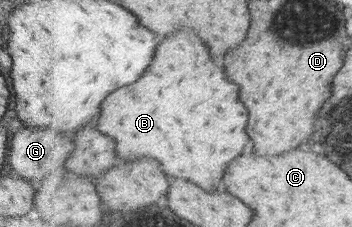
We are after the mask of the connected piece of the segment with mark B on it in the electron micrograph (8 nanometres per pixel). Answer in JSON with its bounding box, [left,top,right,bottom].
[98,28,250,192]

